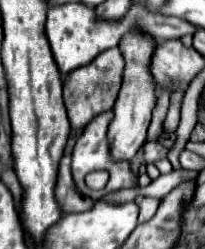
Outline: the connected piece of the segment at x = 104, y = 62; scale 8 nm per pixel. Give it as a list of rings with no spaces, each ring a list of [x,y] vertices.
[[[112,47],[112,49],[102,51],[90,65],[76,69],[74,73],[66,77],[64,101],[66,101],[68,119],[70,119],[72,129],[82,129],[94,115],[114,107],[114,101],[116,101],[116,95],[122,83],[122,71],[124,71],[124,59],[120,55],[120,49]]]

